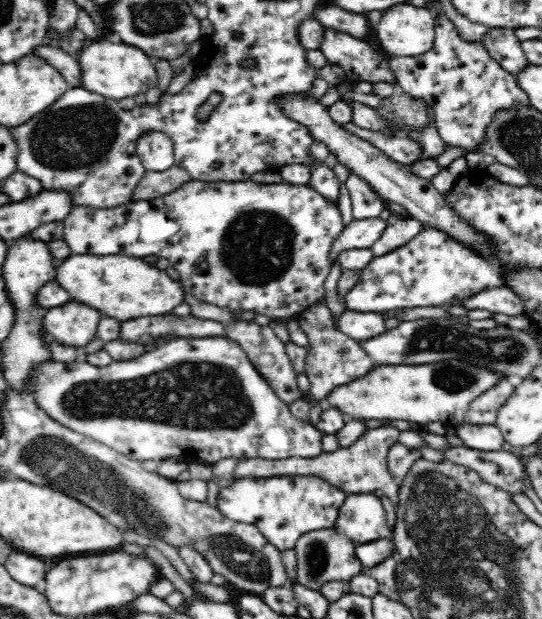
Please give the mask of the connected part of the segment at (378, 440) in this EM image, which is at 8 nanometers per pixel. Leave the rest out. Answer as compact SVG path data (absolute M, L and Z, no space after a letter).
M383 424L374 429L368 429L354 444L348 448L338 448L334 452L323 451L314 458L282 458L280 460L264 460L263 458L249 458L238 460L237 467L233 472L224 478L225 482L232 482L244 477L273 477L273 476L318 476L332 486L336 486L346 494L373 493L375 490L382 490L395 508L398 508L399 483L392 476L387 467L388 449L392 443L398 440L400 429L394 425Z

